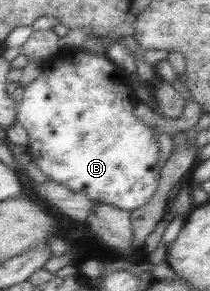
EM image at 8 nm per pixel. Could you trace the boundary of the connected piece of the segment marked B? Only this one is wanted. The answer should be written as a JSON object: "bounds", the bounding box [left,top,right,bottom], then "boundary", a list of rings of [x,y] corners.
{"bounds":[16,48,160,211],"boundary":[[[69,48],[63,52],[53,53],[52,56],[43,64],[42,72],[39,76],[25,88],[23,88],[23,98],[17,106],[16,121],[22,125],[27,131],[28,143],[25,145],[25,151],[31,157],[31,160],[42,170],[42,173],[49,177],[51,181],[62,186],[68,187],[73,192],[80,192],[88,195],[90,198],[100,204],[114,205],[116,208],[127,211],[135,211],[140,207],[144,207],[155,197],[158,188],[159,174],[156,165],[160,161],[158,154],[160,153],[160,145],[157,133],[153,129],[144,124],[134,113],[134,109],[139,99],[133,92],[127,81],[128,75],[121,71],[120,67],[112,63],[104,54],[84,50],[84,48]]]}

